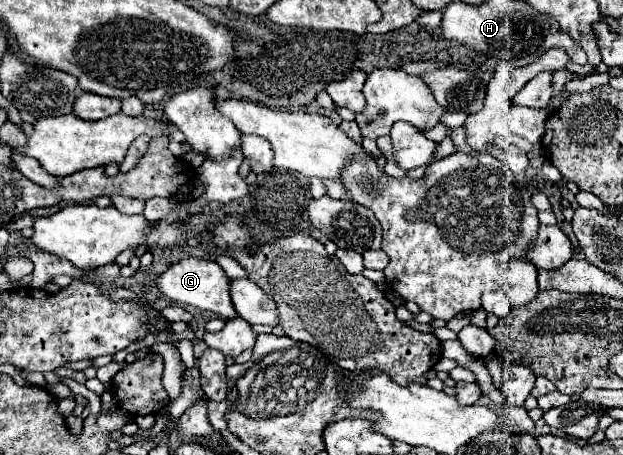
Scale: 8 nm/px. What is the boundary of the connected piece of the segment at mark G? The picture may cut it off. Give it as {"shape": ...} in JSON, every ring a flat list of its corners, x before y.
{"shape":[[197,257,181,259,179,263,171,265,163,275,157,277,157,287,171,301,177,301,181,305,191,305,201,311,213,311,217,317,221,317,225,321,237,317,233,301,231,301,229,285,231,285,231,279,225,275,225,271,215,261,205,261,205,259,197,259]]}

